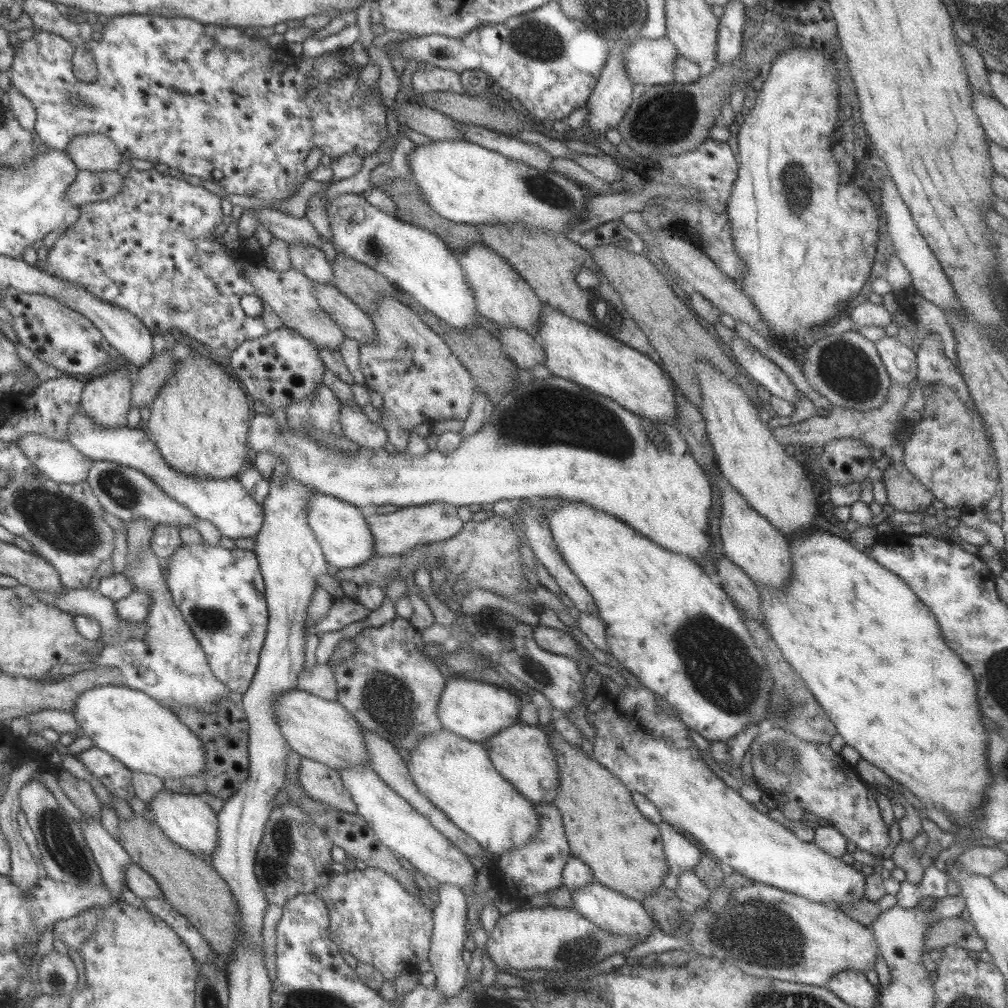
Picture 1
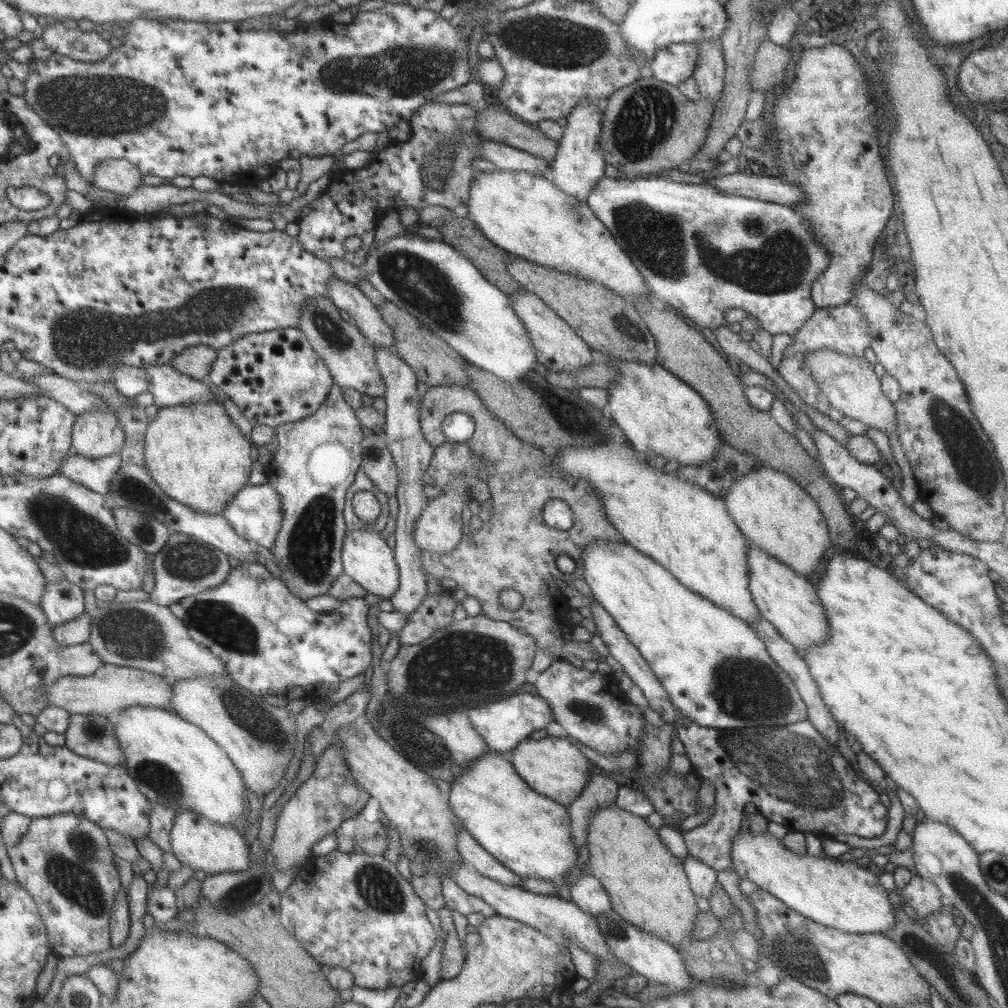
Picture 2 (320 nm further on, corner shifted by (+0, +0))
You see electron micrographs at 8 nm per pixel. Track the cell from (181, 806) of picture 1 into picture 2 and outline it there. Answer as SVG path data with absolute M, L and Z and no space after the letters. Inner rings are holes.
M182 810L177 813L170 830L171 854L173 854L183 866L189 867L193 871L203 871L206 876L220 873L245 872L249 869L251 856L249 855L249 848L245 845L245 841L243 841L241 835L242 833L235 829L235 827L219 826L215 822L209 822L196 812Z

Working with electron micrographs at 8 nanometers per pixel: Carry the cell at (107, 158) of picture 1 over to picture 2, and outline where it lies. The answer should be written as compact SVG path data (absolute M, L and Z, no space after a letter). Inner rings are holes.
M108 158L95 166L92 184L114 192L121 198L133 194L142 185L142 174L126 158Z

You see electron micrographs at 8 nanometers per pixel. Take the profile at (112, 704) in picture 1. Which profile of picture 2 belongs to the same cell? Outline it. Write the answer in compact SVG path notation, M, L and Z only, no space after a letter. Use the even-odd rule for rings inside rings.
M134 706L122 710L110 721L115 730L115 738L119 742L119 748L125 756L123 766L127 770L127 775L135 781L139 793L143 794L149 803L170 807L176 815L182 810L190 810L219 826L234 827L236 818L242 818L241 815L245 812L244 780L235 770L235 766L232 766L225 752L199 727L183 721L183 718L179 718L179 715L171 711L149 706Z

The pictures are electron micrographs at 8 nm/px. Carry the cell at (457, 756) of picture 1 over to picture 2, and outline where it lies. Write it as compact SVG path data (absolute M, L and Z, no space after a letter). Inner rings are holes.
M493 751L477 757L465 773L459 775L450 784L446 797L449 808L477 844L486 850L511 873L520 877L541 878L551 881L552 878L561 877L575 867L578 848L574 843L574 836L570 831L570 816L568 808L557 802L537 794L525 784L525 781L515 773L511 764L497 756Z

